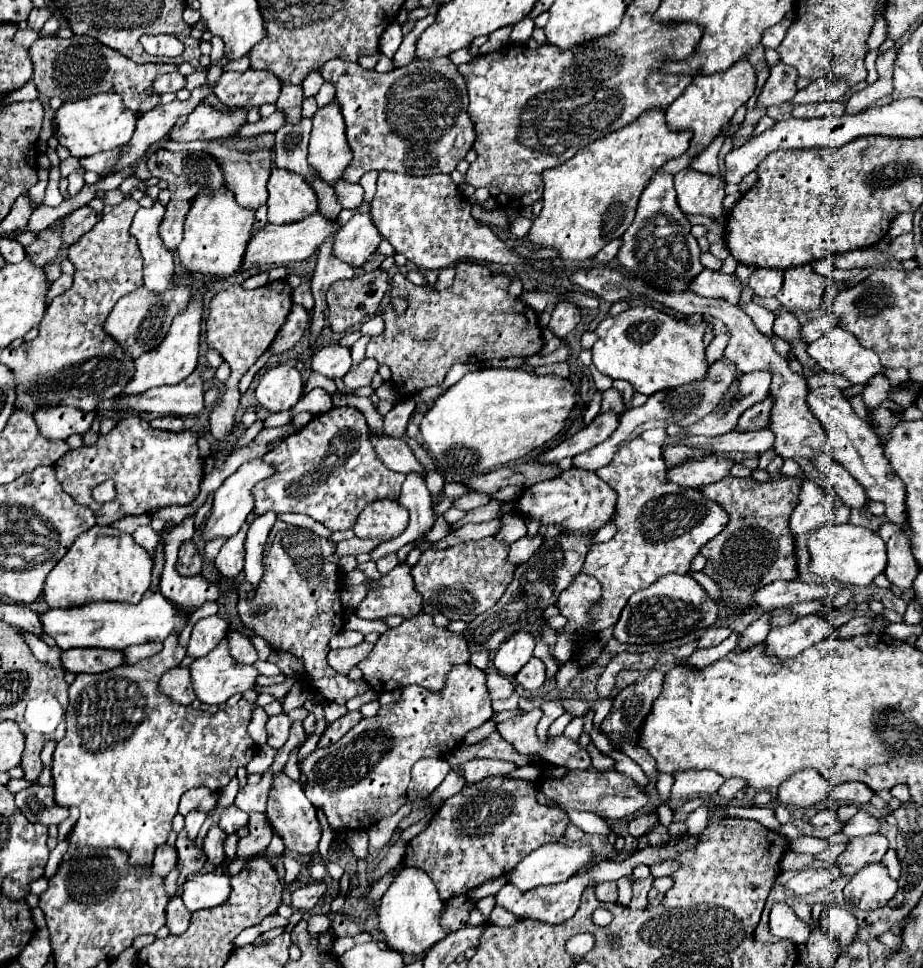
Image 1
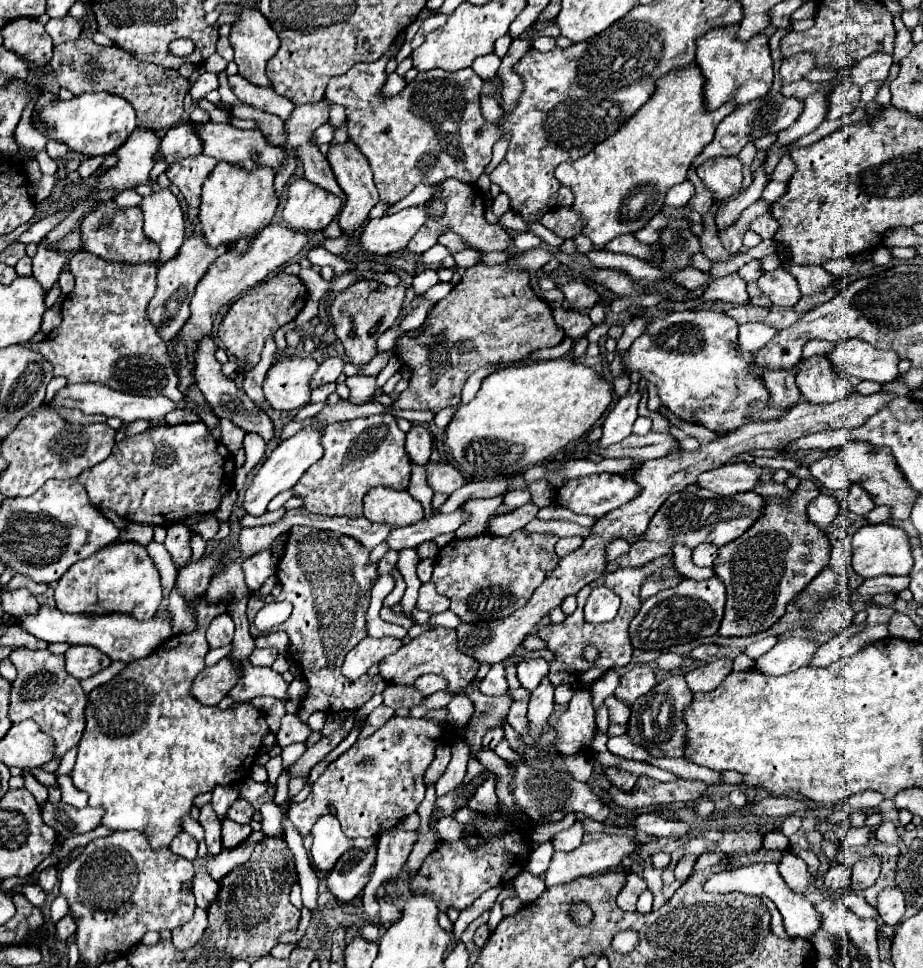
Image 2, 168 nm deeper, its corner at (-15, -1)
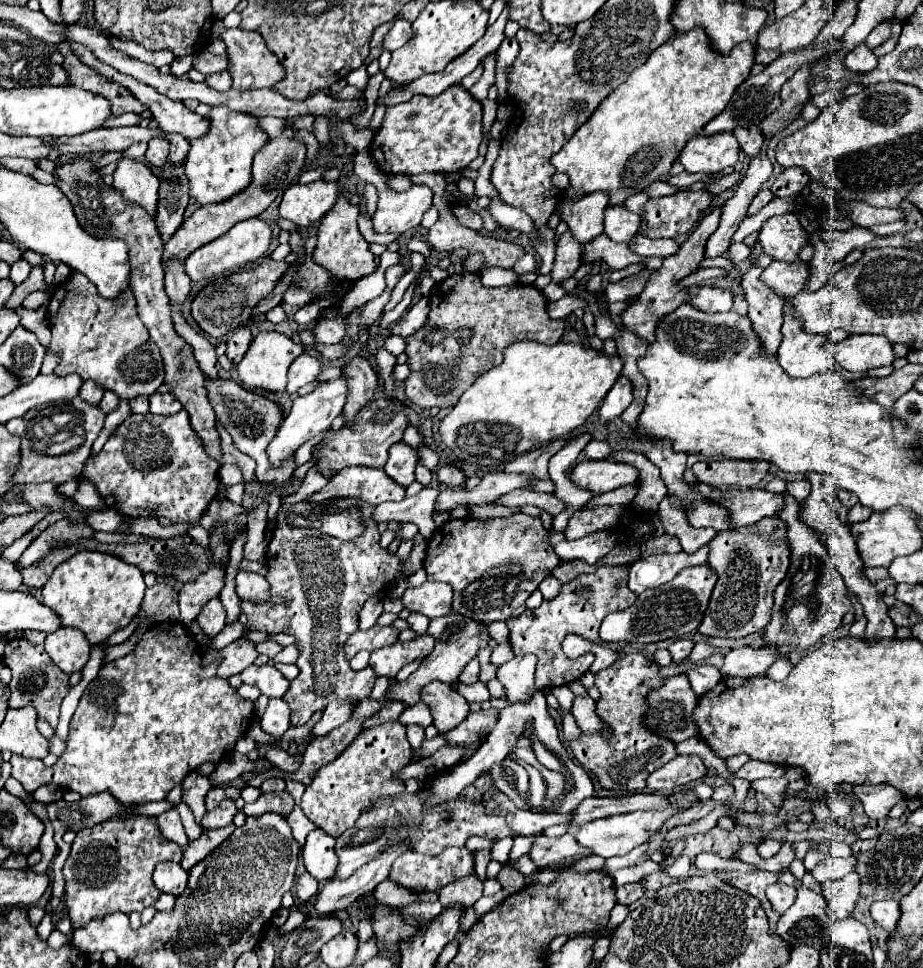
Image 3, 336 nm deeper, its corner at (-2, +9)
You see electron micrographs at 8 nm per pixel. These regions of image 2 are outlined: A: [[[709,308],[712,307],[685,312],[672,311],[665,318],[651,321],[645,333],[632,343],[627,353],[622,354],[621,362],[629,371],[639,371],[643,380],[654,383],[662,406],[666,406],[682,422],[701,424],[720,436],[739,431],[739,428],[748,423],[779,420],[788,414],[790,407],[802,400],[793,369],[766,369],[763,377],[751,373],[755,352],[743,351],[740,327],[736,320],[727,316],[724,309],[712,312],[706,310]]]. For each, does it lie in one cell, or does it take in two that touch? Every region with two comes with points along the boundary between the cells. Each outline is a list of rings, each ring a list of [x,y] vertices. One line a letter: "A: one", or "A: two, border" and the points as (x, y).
A: two, border (763, 377), (765, 387), (769, 391), (769, 403), (778, 407), (789, 408)

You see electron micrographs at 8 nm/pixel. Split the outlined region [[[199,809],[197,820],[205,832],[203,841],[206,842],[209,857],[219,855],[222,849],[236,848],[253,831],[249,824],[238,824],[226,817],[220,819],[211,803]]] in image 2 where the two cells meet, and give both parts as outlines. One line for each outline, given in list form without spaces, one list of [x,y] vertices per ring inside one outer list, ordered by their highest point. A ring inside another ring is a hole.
[[[211,803],[204,804],[199,809],[200,815],[197,820],[205,832],[203,841],[206,842],[209,857],[214,857],[219,855],[223,849],[221,841],[222,819],[213,811]]]
[[[229,818],[222,819],[221,841],[223,849],[231,849],[239,846],[252,833],[249,824],[238,824]]]

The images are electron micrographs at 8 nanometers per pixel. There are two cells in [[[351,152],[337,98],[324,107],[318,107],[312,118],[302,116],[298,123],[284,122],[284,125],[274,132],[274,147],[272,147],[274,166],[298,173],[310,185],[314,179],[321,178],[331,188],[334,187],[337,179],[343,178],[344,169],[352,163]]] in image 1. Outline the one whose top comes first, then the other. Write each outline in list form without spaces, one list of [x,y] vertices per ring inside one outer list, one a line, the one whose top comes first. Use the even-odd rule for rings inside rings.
[[[334,98],[331,103],[318,107],[312,116],[312,131],[308,145],[308,161],[310,166],[318,172],[320,178],[330,187],[334,187],[337,179],[344,176],[344,169],[352,163],[353,155],[351,147],[347,143],[346,125],[342,118],[340,103]]]
[[[302,116],[298,123],[284,122],[284,125],[277,132],[274,132],[274,147],[272,147],[274,166],[298,173],[310,185],[313,184],[314,179],[320,178],[318,172],[314,170],[313,166],[310,166],[308,161],[308,145],[311,131],[312,118],[307,118],[307,116]]]

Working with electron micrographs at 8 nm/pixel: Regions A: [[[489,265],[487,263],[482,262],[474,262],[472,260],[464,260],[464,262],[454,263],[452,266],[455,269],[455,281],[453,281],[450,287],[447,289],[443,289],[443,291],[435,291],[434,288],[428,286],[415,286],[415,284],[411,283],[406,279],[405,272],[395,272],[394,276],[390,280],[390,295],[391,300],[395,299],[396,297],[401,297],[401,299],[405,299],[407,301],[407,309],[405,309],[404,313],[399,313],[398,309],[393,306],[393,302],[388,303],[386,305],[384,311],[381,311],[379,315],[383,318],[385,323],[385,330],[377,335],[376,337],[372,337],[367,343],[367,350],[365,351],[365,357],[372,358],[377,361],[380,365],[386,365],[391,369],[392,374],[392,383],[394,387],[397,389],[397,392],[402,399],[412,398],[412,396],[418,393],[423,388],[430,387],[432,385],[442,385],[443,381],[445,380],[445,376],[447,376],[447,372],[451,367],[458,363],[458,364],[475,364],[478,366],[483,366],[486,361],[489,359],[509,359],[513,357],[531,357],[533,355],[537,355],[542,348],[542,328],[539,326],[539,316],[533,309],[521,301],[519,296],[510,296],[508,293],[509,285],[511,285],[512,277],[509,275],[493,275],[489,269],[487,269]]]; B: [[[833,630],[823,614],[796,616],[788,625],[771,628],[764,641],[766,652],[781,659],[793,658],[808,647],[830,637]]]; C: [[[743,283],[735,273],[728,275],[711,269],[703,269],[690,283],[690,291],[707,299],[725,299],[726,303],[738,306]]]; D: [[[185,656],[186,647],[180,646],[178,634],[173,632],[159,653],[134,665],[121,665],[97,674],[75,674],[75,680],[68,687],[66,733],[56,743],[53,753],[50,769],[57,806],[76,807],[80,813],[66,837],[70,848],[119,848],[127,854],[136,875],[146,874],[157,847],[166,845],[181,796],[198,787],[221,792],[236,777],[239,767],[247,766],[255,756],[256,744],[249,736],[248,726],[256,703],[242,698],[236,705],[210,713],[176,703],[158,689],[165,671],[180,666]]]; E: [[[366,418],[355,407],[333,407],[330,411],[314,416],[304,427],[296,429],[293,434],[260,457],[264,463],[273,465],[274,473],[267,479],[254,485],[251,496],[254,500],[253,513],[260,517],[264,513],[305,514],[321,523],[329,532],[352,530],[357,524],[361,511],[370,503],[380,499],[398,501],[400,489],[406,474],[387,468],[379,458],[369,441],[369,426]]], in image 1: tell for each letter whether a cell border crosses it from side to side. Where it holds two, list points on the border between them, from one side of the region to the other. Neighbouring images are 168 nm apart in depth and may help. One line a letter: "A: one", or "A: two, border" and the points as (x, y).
A: one
B: one
C: one
D: one
E: one

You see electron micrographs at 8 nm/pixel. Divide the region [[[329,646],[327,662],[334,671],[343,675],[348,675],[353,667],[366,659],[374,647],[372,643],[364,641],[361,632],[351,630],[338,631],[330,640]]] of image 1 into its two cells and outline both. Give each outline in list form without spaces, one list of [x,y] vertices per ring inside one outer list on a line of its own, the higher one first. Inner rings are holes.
[[[341,630],[330,640],[329,646],[330,650],[336,650],[359,645],[362,641],[364,641],[364,635],[361,632]]]
[[[362,641],[359,645],[354,645],[348,648],[330,650],[327,654],[327,662],[337,673],[348,675],[360,661],[366,659],[373,650],[374,645],[367,641]]]

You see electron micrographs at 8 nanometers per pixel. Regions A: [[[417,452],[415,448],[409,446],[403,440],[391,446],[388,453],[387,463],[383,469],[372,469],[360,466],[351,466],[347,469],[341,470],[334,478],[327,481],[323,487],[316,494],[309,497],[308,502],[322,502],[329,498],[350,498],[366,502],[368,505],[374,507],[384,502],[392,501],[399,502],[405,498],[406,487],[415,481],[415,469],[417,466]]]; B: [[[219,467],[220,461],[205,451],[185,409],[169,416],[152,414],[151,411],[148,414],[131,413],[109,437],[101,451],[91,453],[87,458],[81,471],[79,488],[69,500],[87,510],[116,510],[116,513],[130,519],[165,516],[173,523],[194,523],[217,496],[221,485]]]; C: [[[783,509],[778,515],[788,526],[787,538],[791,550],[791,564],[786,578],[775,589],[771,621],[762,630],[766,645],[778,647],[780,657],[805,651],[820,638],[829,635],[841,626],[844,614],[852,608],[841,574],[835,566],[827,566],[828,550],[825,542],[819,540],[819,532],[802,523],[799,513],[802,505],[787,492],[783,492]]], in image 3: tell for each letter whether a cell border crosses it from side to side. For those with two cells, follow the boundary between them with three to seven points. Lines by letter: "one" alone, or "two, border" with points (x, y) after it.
A: two, border (382, 470), (394, 480), (405, 487)
B: two, border (80, 479), (86, 479), (95, 488), (105, 507)
C: one

